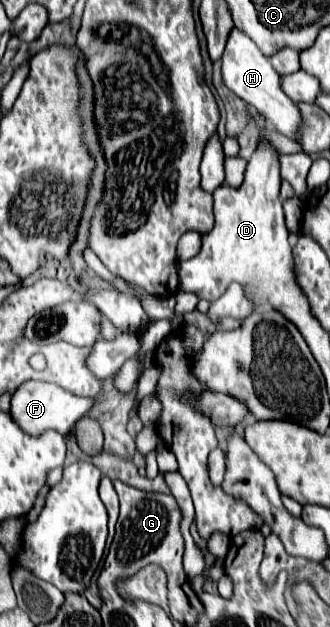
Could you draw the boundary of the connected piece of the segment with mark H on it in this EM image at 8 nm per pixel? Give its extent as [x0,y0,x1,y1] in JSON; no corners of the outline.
[221,27,301,139]

